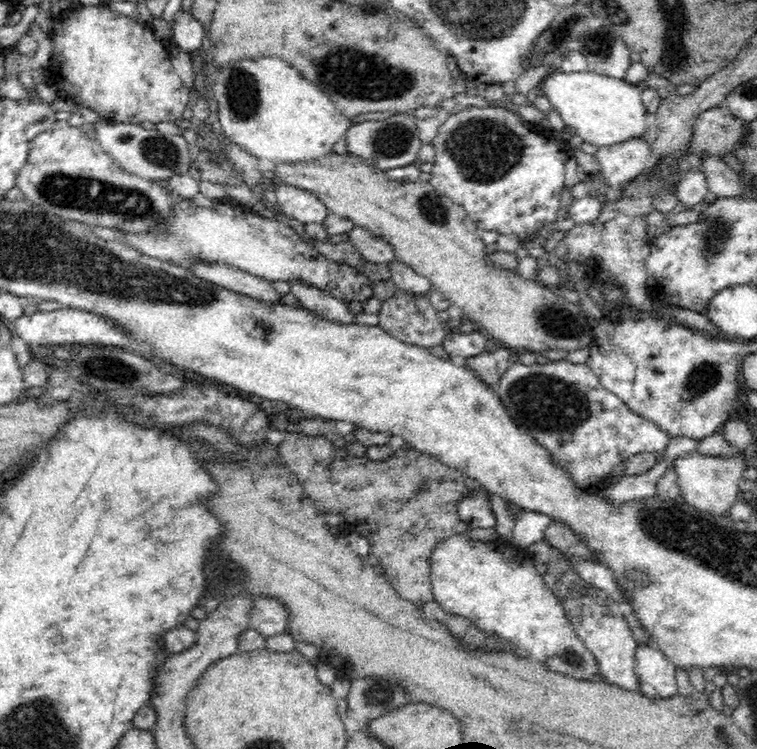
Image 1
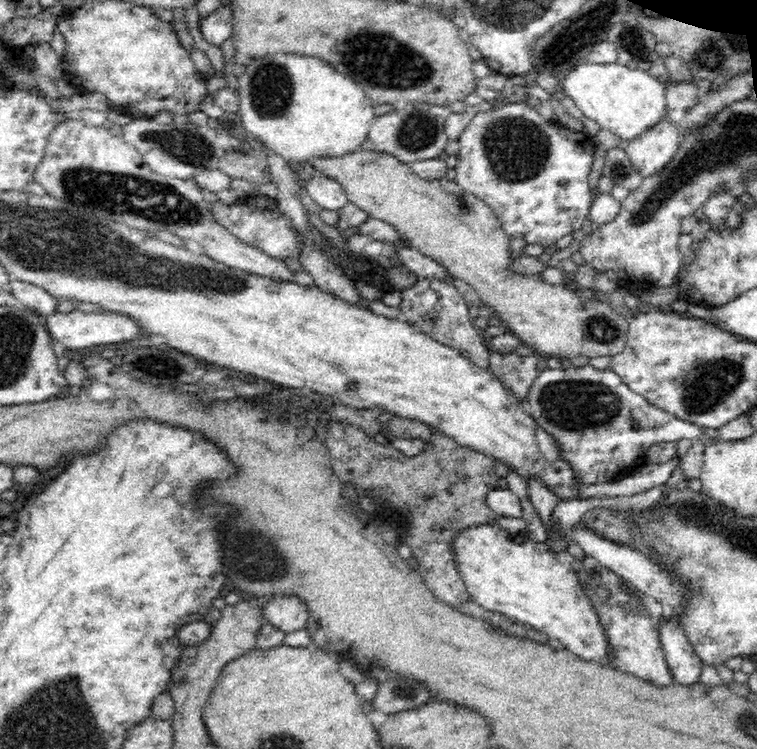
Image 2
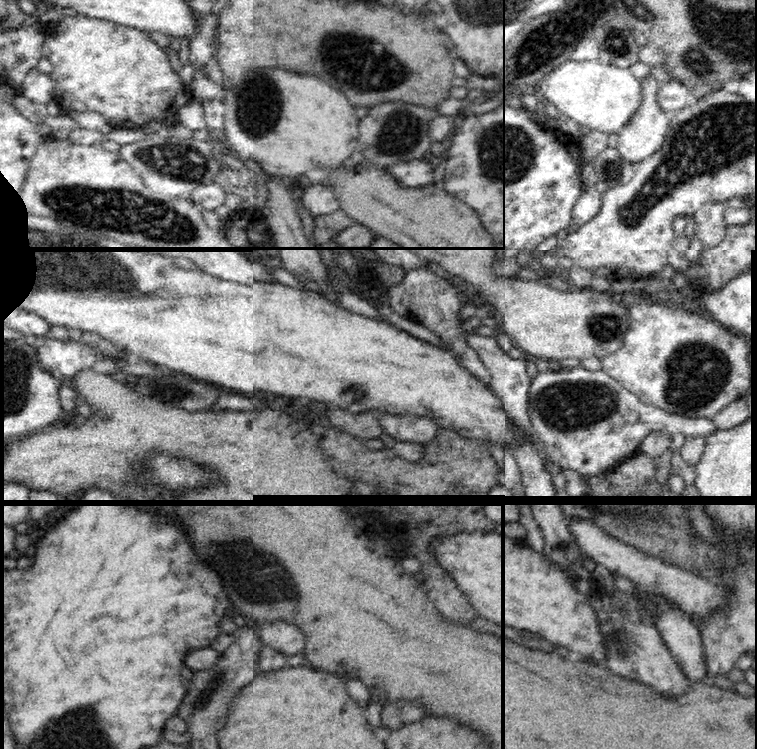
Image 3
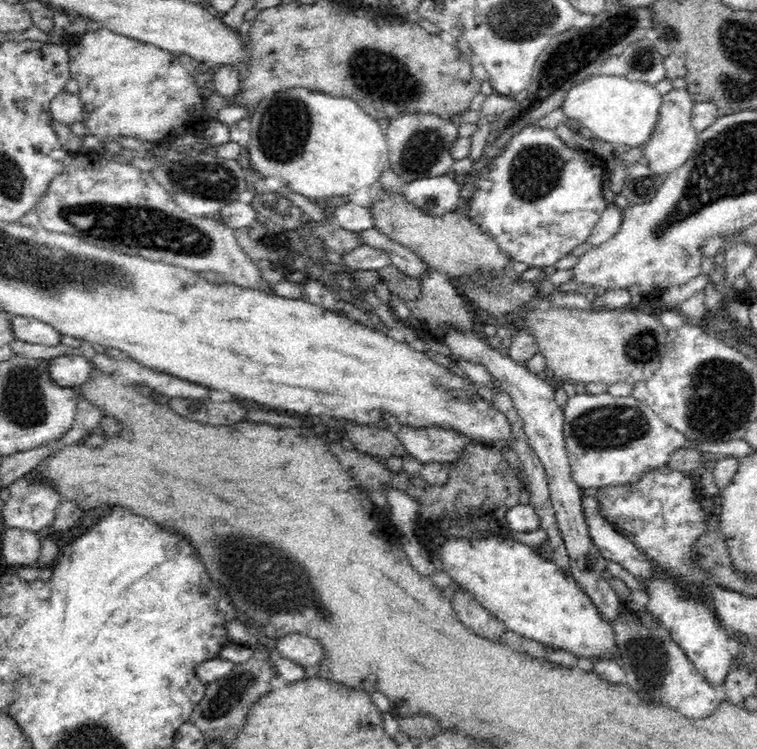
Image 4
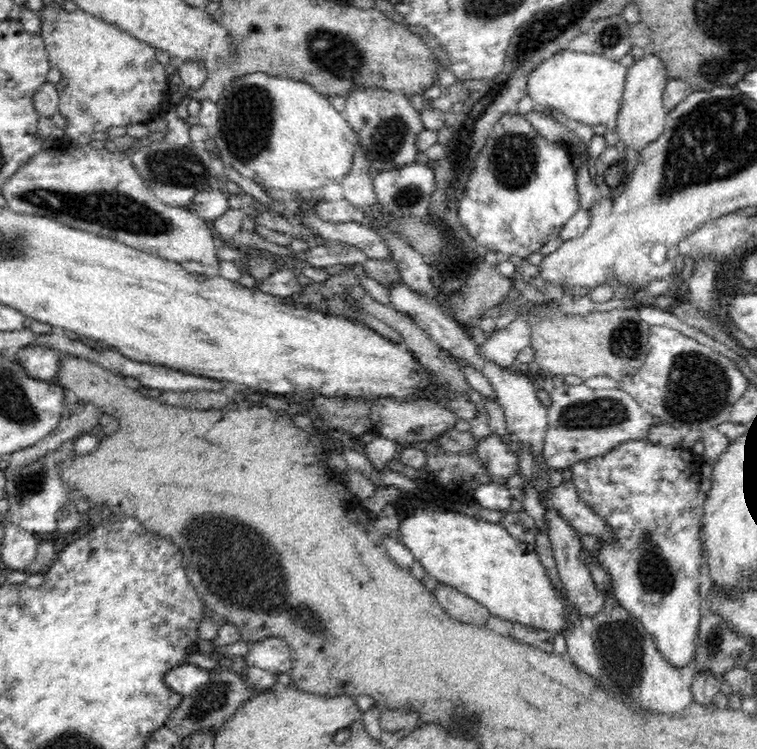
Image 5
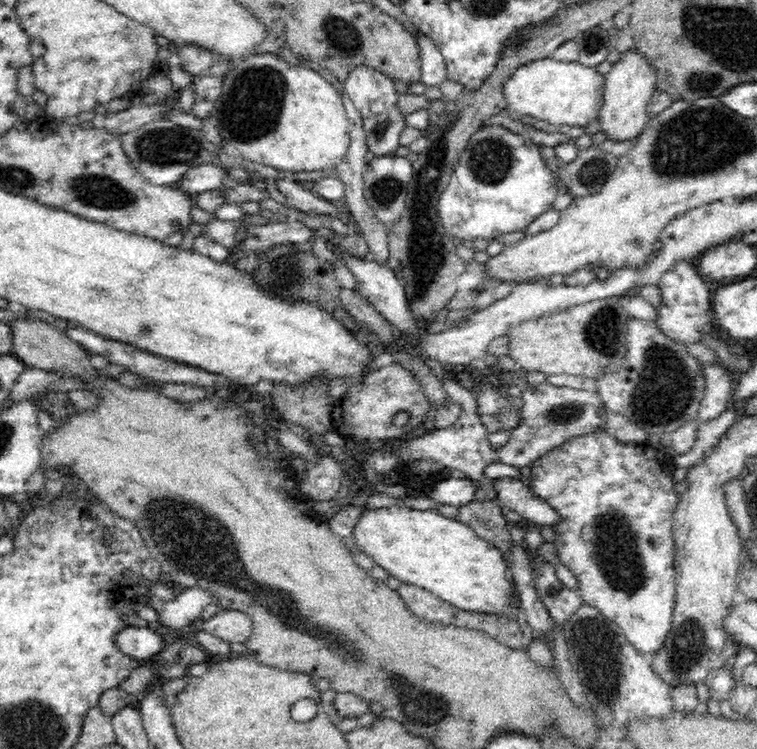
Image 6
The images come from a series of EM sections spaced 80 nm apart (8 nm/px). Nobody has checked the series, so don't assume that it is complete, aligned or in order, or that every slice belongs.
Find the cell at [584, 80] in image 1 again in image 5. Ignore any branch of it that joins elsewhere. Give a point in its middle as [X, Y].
[588, 88]

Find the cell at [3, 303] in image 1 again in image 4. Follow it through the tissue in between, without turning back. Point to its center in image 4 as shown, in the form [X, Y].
[31, 331]

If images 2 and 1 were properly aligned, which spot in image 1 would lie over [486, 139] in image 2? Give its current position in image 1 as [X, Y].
[456, 144]

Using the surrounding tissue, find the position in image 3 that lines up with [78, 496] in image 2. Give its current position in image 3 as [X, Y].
[87, 524]

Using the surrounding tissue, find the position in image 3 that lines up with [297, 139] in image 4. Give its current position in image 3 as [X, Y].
[270, 122]

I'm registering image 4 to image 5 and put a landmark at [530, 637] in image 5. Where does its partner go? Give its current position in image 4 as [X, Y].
[550, 657]

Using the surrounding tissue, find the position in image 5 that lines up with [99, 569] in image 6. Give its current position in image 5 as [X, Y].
[134, 604]

